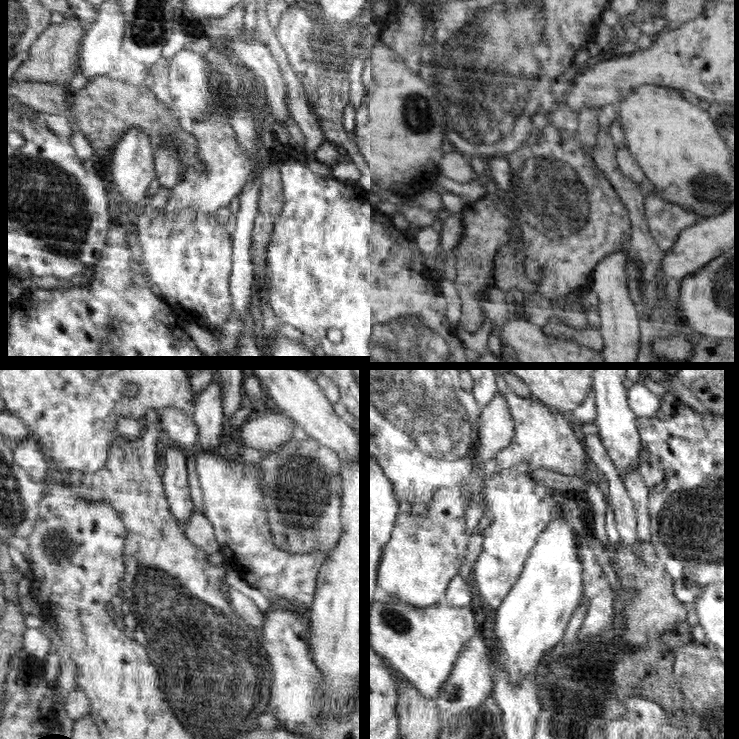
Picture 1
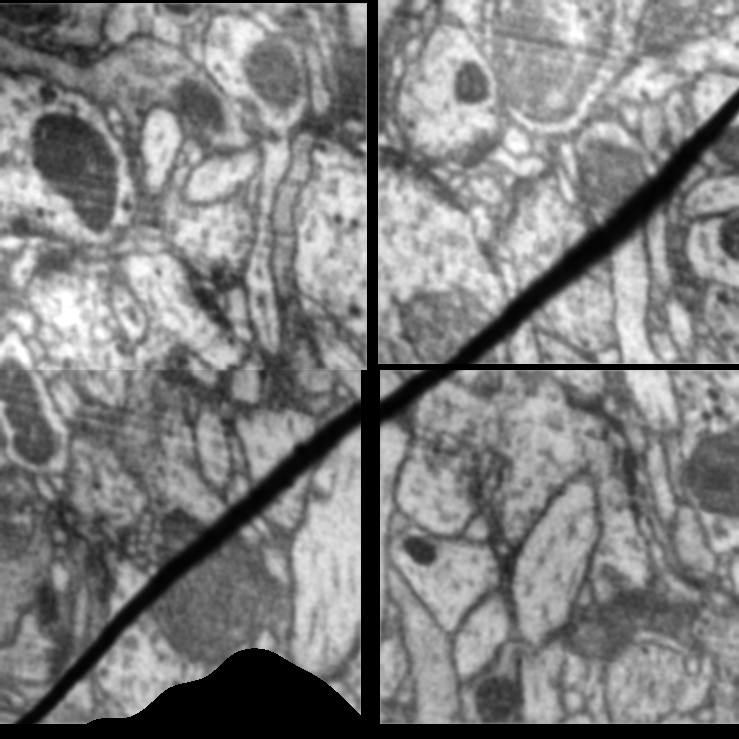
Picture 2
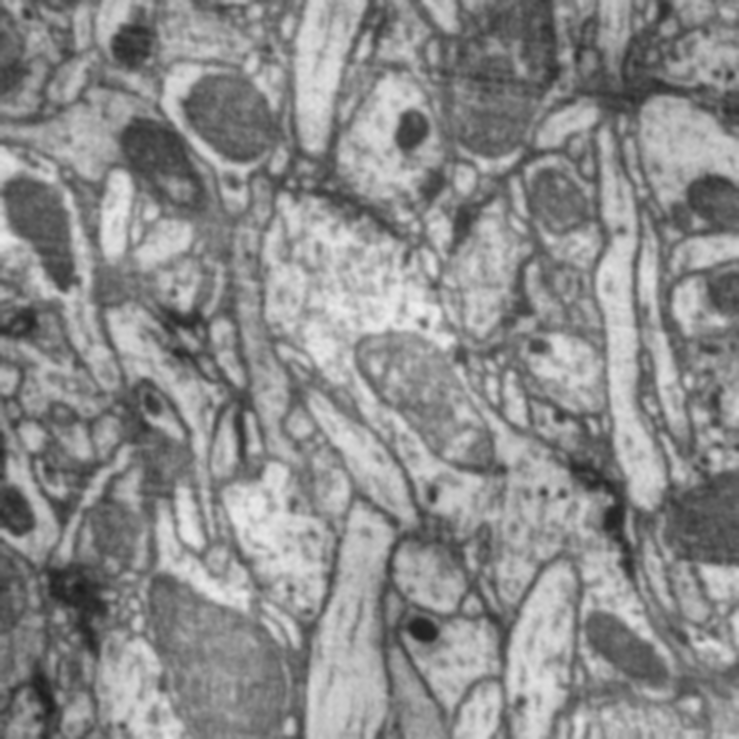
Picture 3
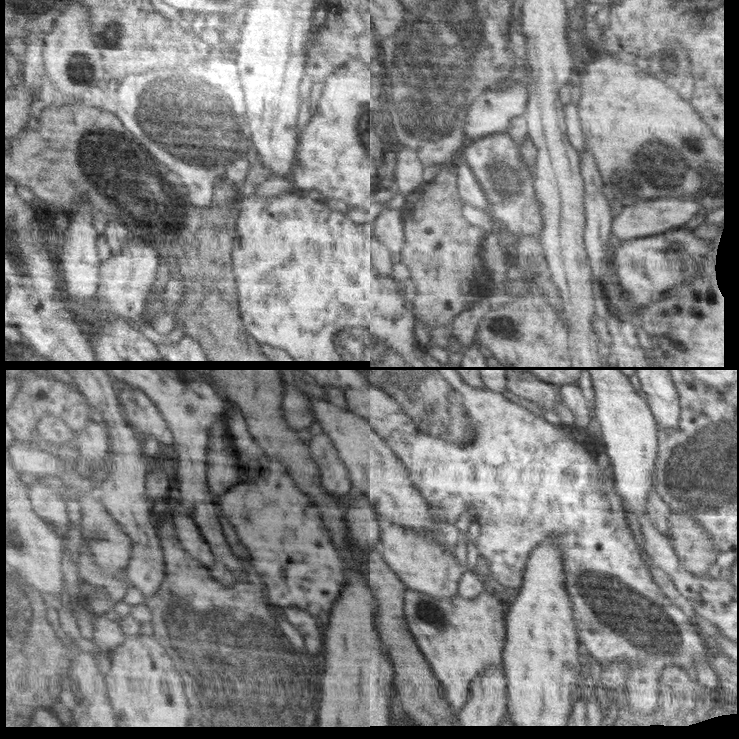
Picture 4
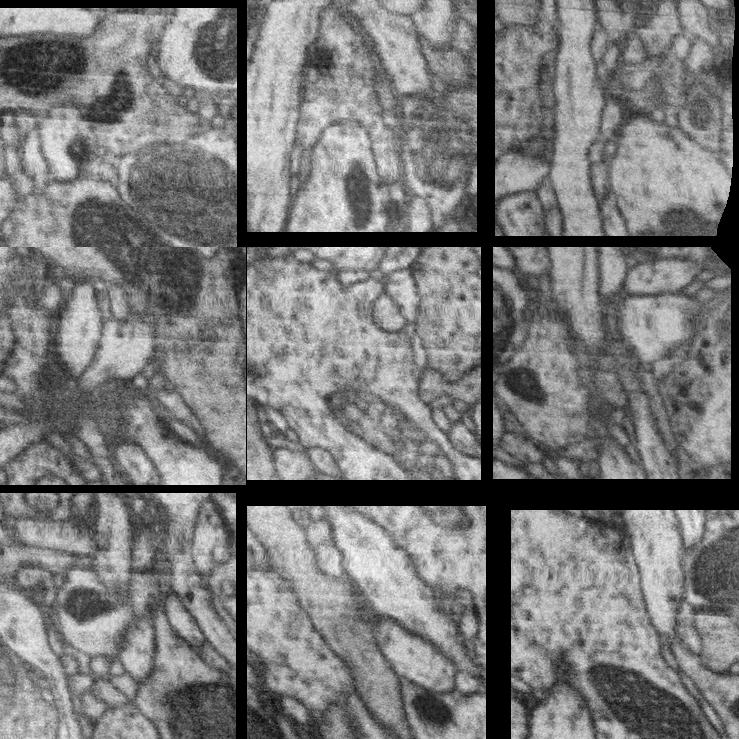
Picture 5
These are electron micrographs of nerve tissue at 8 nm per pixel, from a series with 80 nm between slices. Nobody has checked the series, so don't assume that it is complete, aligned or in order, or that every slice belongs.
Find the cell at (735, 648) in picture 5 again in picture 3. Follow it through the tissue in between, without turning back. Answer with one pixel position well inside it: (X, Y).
(684, 585)

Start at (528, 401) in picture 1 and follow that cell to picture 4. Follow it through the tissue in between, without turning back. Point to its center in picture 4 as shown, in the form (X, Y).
(537, 390)

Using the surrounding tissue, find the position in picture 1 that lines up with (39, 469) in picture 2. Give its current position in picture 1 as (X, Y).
(13, 540)

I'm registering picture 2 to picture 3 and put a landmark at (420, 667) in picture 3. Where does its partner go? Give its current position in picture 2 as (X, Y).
(421, 593)

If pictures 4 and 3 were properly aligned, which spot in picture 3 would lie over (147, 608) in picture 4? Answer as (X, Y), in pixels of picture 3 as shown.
(141, 600)

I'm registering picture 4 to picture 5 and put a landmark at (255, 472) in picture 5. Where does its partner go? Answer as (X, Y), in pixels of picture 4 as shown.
(268, 412)

